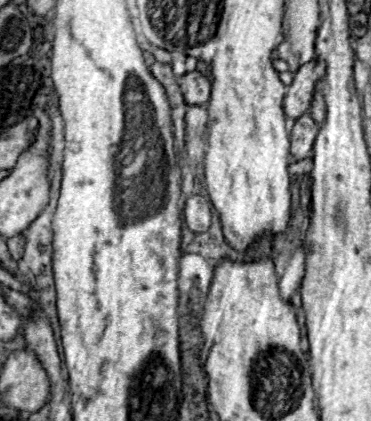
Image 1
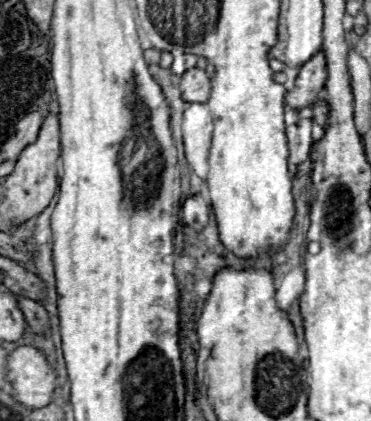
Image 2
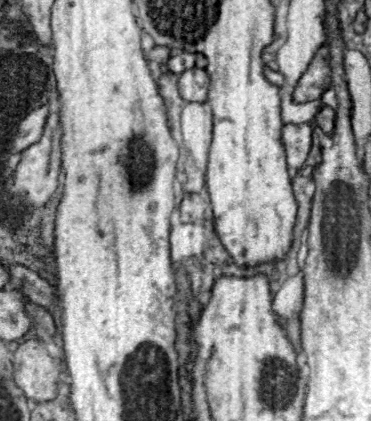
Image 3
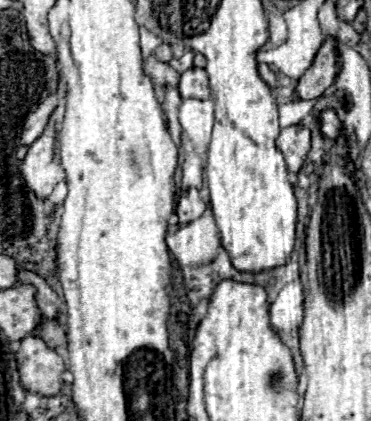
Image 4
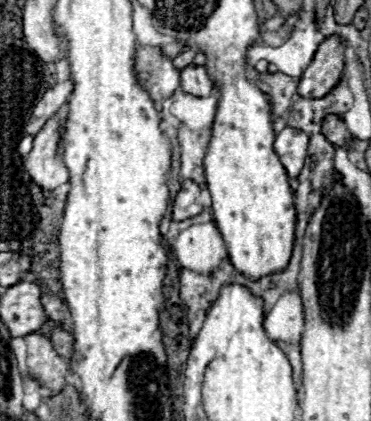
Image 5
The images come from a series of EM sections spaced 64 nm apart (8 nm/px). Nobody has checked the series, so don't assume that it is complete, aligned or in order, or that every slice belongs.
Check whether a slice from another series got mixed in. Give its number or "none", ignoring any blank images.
none

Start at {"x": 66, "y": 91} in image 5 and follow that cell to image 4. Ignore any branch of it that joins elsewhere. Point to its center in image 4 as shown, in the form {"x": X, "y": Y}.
{"x": 33, "y": 129}

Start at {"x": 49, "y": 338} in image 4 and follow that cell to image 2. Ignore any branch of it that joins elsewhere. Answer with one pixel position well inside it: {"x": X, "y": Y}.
{"x": 38, "y": 318}

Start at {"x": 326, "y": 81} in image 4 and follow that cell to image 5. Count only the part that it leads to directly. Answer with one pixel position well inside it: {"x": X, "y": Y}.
{"x": 327, "y": 68}

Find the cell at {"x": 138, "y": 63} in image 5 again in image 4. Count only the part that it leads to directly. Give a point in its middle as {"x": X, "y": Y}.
{"x": 163, "y": 75}

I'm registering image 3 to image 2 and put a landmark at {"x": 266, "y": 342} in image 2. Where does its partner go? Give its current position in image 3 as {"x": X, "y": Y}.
{"x": 266, "y": 342}

